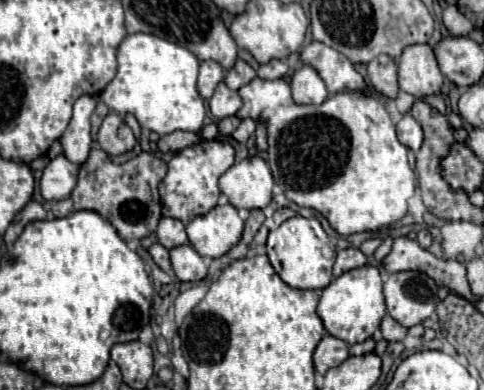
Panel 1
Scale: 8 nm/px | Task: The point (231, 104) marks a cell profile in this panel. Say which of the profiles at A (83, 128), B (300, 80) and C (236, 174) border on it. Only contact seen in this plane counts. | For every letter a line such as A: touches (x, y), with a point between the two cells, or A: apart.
A: apart
B: apart
C: apart

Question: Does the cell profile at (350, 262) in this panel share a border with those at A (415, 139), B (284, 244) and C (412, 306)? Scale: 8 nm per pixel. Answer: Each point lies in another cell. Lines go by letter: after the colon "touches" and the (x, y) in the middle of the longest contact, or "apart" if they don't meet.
A: apart
B: touches (333, 264)
C: apart

